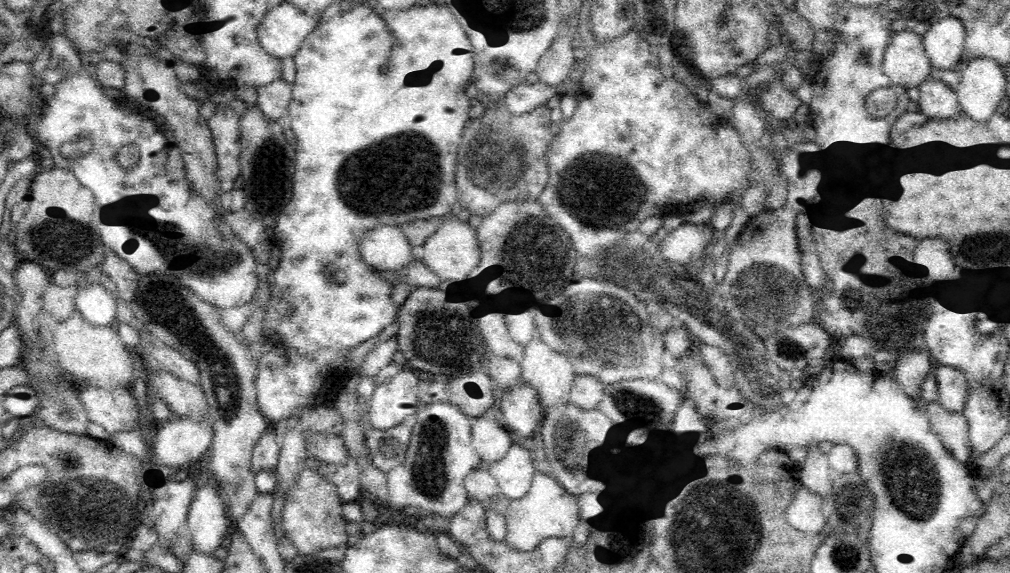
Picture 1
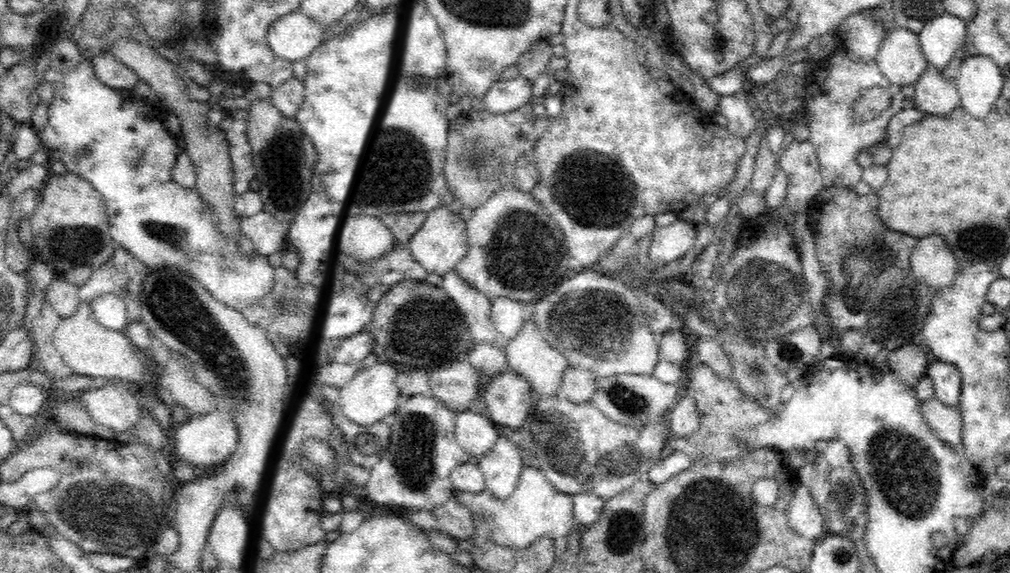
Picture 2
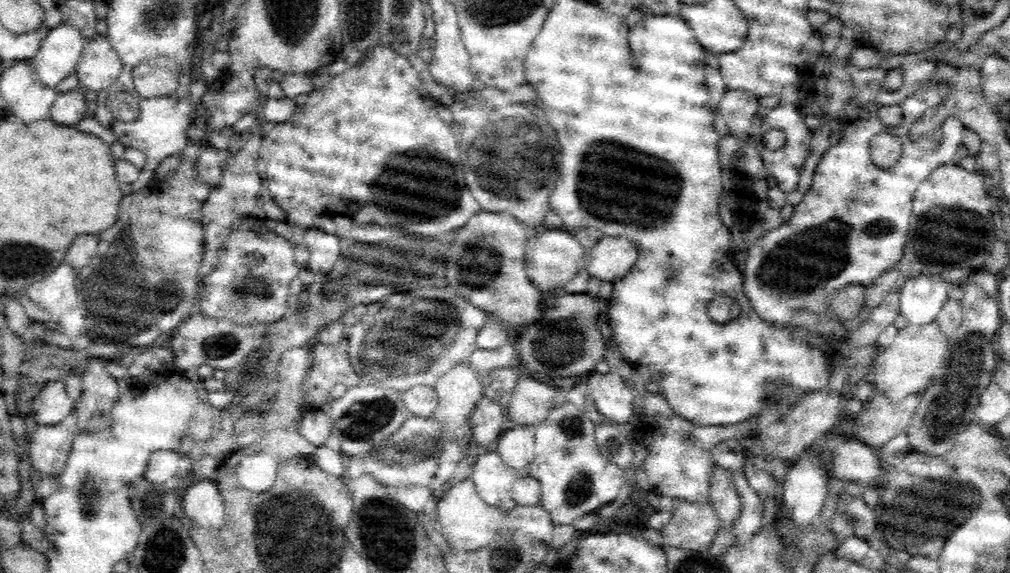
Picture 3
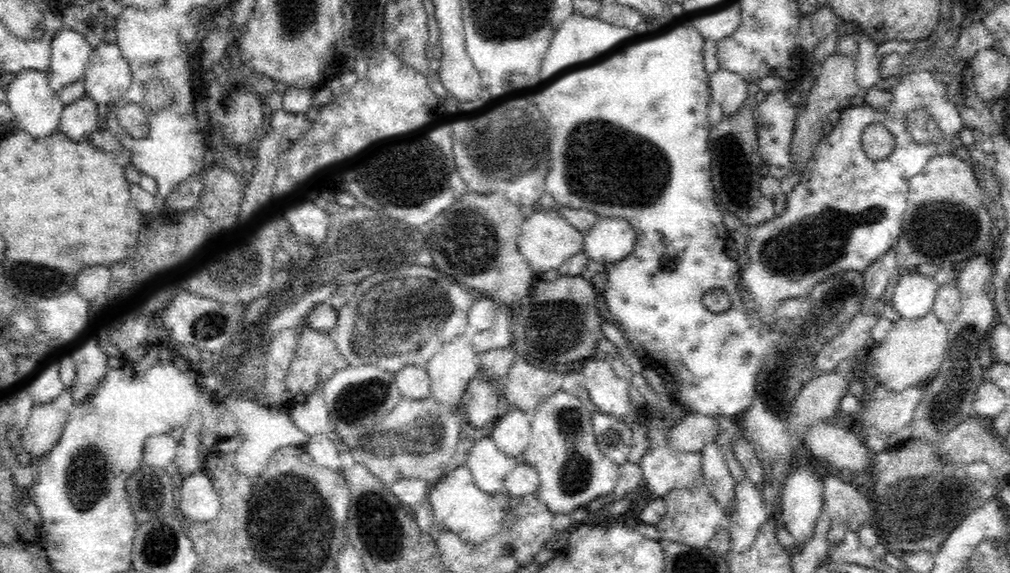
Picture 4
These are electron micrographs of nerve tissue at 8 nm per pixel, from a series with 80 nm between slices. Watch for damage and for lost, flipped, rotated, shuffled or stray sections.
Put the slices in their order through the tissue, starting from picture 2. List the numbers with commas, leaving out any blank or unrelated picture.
2, 1, 4, 3

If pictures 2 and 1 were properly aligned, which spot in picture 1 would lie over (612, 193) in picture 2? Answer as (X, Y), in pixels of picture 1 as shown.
(622, 195)

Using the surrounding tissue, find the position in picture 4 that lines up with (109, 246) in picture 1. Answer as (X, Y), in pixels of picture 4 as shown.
(895, 236)

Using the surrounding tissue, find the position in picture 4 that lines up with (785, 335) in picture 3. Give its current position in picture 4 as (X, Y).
(781, 327)

